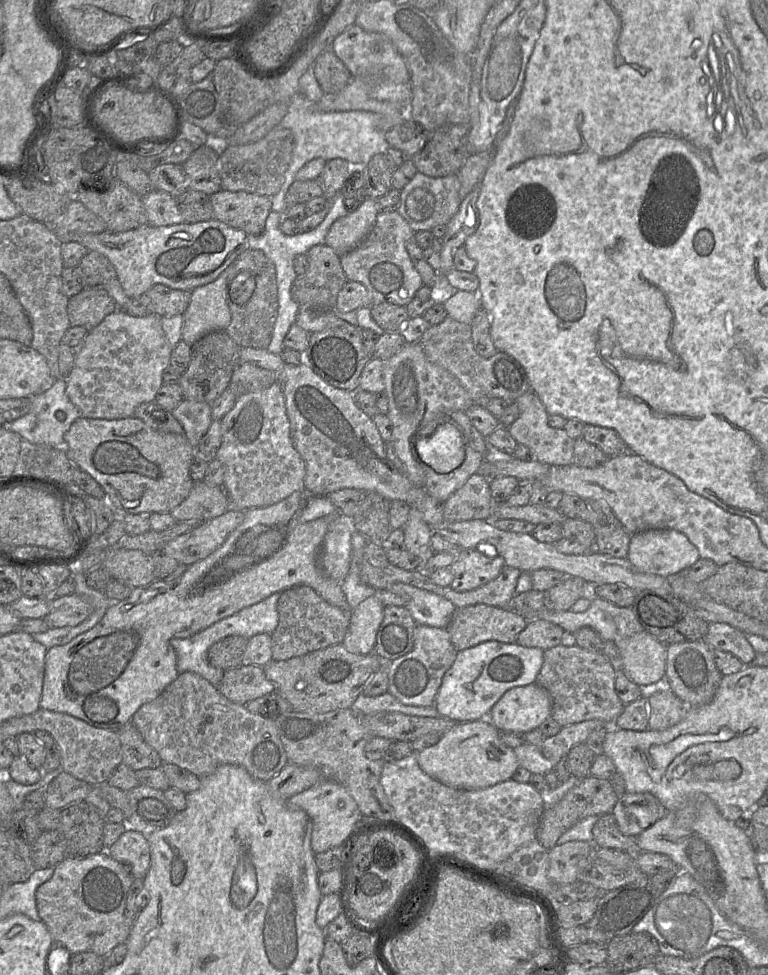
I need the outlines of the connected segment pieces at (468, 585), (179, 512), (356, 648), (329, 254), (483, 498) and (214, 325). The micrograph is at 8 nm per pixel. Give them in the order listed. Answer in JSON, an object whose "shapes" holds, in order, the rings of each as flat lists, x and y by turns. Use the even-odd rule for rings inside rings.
{"shapes":[[[461,548,449,567,453,574,450,588,456,592,477,589,494,580,505,565,492,549]],[[194,482,188,496,169,513,177,522,203,522,229,510,229,498,223,487]],[[372,595,352,610,350,625,342,642,349,652,359,655,374,653,384,607,381,601]],[[325,244,311,247,305,255,307,256,307,270,303,275,297,275,292,284,291,295,293,300,301,309,317,312,335,310,337,296,348,281,340,264,340,256]],[[474,474,462,487,443,502,444,519,449,522,468,520,492,520,493,499,489,480]],[[227,270,214,281,190,292,190,302,183,313,182,340,192,346,213,331,224,331,231,320,226,302]]]}

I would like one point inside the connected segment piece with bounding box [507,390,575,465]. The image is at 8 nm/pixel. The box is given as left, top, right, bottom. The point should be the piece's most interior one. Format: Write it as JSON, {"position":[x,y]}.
{"position":[552,446]}

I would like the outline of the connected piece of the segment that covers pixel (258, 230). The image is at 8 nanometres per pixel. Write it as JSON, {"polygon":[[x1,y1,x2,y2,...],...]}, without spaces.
{"polygon":[[220,189,210,195,213,218,233,228,243,230,247,235,260,235,265,228,265,222,271,211,271,197,254,193]]}

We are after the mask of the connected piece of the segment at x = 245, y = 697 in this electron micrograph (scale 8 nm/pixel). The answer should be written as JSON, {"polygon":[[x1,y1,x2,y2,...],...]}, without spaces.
{"polygon":[[241,665,224,671,217,689,227,699,240,705,276,691,264,669,255,665]]}

